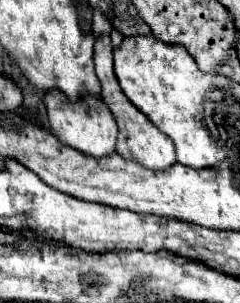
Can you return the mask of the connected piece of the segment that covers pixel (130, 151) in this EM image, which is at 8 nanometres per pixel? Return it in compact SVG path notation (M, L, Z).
M100 34L94 42L94 64L96 64L96 76L102 84L102 100L104 104L110 108L110 112L114 114L116 122L118 122L118 140L116 140L116 152L126 158L126 160L134 160L150 170L166 170L176 162L176 152L174 152L174 144L170 142L170 138L160 132L120 90L120 84L116 80L116 74L112 70L112 44L110 44L110 36L108 34Z

